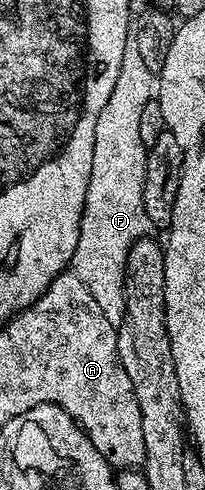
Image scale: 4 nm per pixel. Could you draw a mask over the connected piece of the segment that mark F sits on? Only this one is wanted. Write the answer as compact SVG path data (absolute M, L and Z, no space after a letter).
M135 42L125 45L117 83L109 95L109 103L105 103L105 107L101 107L101 115L97 115L93 171L89 175L89 187L83 204L77 251L70 264L77 279L89 287L89 295L97 299L105 319L115 326L119 326L125 315L123 284L129 251L149 233L143 202L148 148L141 143L140 116L145 103L156 96L157 77L149 71L149 67L145 67L139 48L135 49Z

